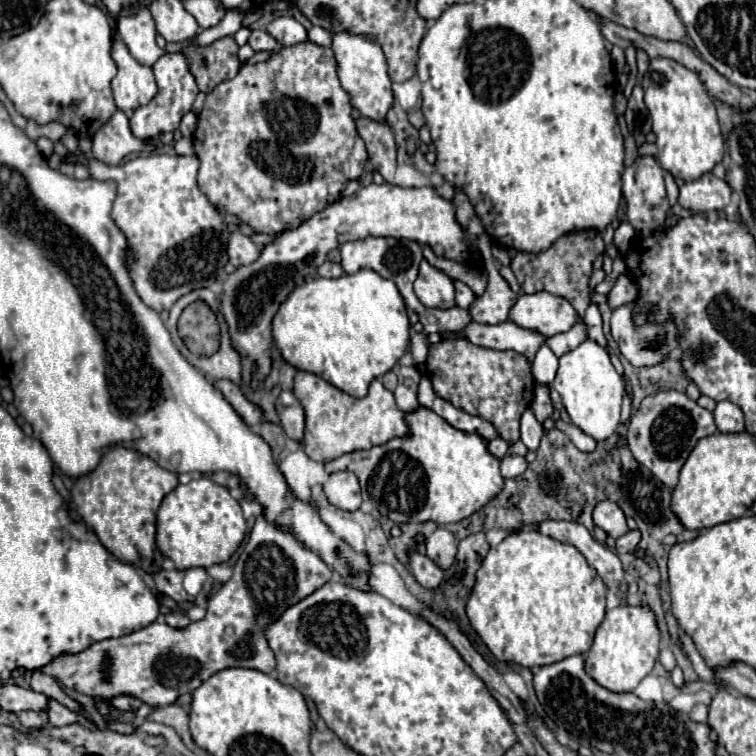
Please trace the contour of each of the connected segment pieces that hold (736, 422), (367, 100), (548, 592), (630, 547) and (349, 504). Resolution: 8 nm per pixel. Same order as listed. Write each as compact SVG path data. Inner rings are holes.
M718 401L714 409L714 421L718 431L724 433L740 433L744 431L744 415L740 407L736 407L730 401Z
M336 33L332 49L338 61L340 83L352 95L352 107L356 107L362 117L368 117L372 121L386 121L386 115L394 103L394 95L382 47L366 35Z
M534 529L510 533L498 547L488 551L476 577L466 613L472 627L498 661L512 661L522 667L542 667L570 655L582 655L590 649L594 633L604 619L606 585L574 545L560 543Z
M628 531L626 535L616 539L616 551L618 553L632 553L640 541L640 531Z
M338 471L328 477L324 483L324 493L328 501L344 511L358 511L362 497L360 497L360 485L356 475L350 471Z

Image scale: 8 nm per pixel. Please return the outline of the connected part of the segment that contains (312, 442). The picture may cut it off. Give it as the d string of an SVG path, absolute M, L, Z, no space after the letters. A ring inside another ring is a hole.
M296 371L294 395L306 411L304 451L314 461L326 463L340 455L386 443L392 437L408 435L404 413L396 407L394 395L378 379L370 383L366 397L354 399L348 393L324 381L320 375L308 371Z

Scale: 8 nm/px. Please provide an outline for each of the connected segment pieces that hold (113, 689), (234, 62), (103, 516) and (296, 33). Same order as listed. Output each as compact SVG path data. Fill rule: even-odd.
M260 513L230 581L210 597L204 619L182 629L168 623L150 623L130 635L94 643L80 655L60 655L40 671L84 695L112 699L124 693L152 707L172 705L180 695L192 693L210 675L228 667L248 667L272 675L276 659L264 635L268 623L276 623L288 607L312 595L330 579L332 569L312 549L304 547L290 531L268 523ZM106 655L110 655L108 673L104 673Z
M222 37L208 47L188 45L184 53L190 59L190 71L204 93L210 93L218 83L232 79L240 69L234 37Z
M114 445L102 459L100 465L74 481L72 487L72 503L76 515L92 529L100 543L116 555L122 563L128 563L144 573L156 575L162 571L164 555L156 555L156 511L166 493L170 493L178 485L178 475L162 469L150 457L138 453L136 449L128 449L122 445Z
M276 17L270 21L270 25L266 29L284 47L308 41L306 27L300 21L296 21L294 17Z

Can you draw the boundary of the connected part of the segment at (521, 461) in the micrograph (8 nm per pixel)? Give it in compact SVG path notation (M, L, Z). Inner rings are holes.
M506 455L502 461L500 461L500 473L504 479L512 479L512 477L518 477L526 471L528 463L524 457L520 455Z

